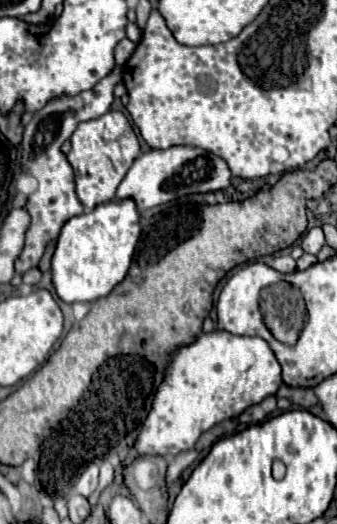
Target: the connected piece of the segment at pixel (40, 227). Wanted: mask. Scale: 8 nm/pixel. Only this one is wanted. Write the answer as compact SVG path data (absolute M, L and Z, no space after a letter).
M116 66L106 78L102 78L92 90L80 92L76 96L64 96L48 102L42 110L38 110L32 120L26 124L22 134L22 154L20 154L20 166L24 174L30 174L38 180L38 190L32 192L26 200L26 210L30 214L30 228L26 230L24 248L16 260L16 272L24 274L30 268L36 268L46 246L58 238L62 224L84 212L82 202L76 196L74 190L74 170L70 168L70 162L66 154L60 150L62 144L72 136L72 132L78 128L80 122L94 120L110 110L110 104L114 100L114 86L122 80L120 66Z

